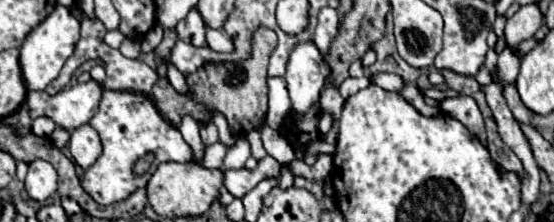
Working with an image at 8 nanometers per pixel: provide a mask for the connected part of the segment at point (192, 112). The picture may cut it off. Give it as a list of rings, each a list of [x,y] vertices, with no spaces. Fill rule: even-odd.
[[[261,27],[253,35],[253,53],[251,59],[243,63],[229,63],[217,67],[205,67],[187,77],[189,93],[177,93],[165,77],[159,77],[149,99],[155,103],[159,113],[173,125],[179,127],[185,115],[193,117],[197,123],[207,123],[213,113],[223,113],[233,135],[245,137],[249,131],[259,129],[267,115],[267,65],[271,51],[277,47],[277,35],[267,27]],[[155,93],[155,95],[153,95]]]

